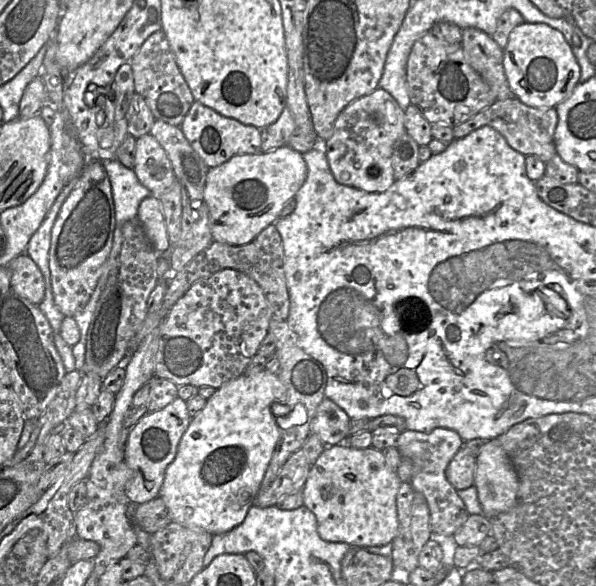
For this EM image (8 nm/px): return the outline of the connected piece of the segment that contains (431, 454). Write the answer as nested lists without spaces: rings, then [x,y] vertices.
[[[435,428],[429,433],[405,430],[398,435],[397,449],[402,458],[409,459],[413,464],[413,476],[410,481],[416,493],[422,494],[428,504],[430,511],[430,526],[432,533],[451,536],[466,522],[470,516],[465,503],[457,494],[457,491],[446,477],[446,469],[465,441],[460,435],[448,428]]]

